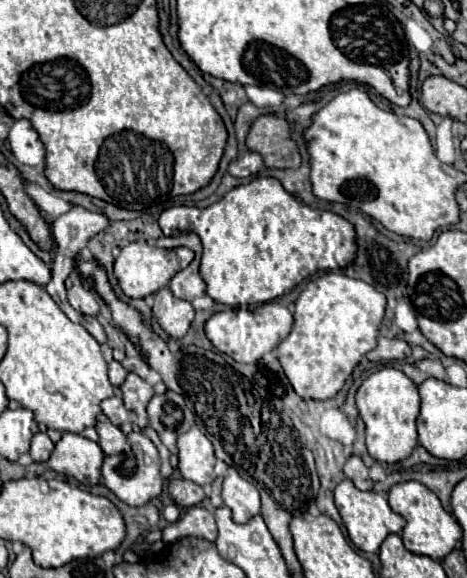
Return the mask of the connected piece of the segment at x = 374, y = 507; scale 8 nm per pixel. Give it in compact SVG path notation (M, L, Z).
M345 478L337 488L335 488L335 504L337 504L337 510L343 518L343 524L347 528L347 534L351 538L351 542L363 550L363 552L377 552L381 542L389 536L389 534L399 534L405 526L405 520L395 514L389 504L387 504L387 498L377 494L377 492L361 492L355 488L355 484Z

